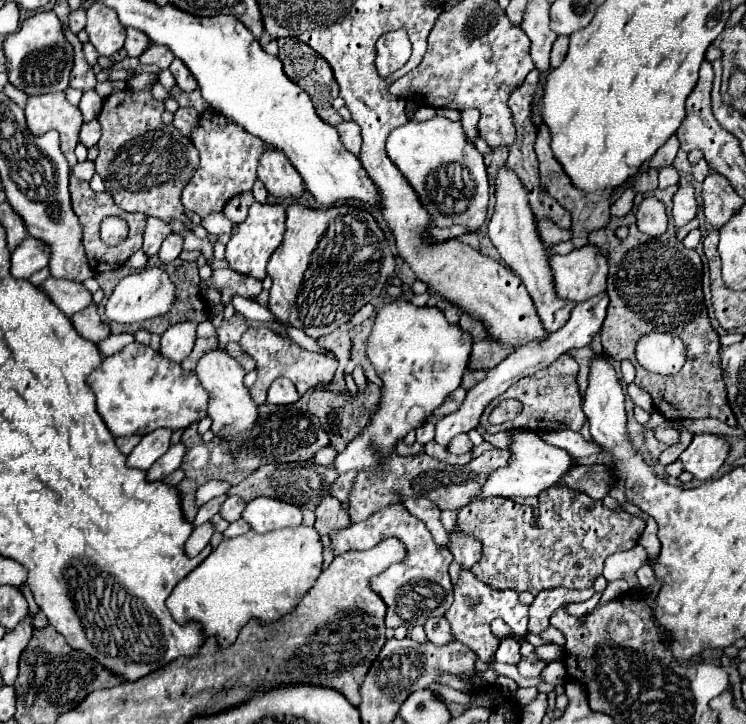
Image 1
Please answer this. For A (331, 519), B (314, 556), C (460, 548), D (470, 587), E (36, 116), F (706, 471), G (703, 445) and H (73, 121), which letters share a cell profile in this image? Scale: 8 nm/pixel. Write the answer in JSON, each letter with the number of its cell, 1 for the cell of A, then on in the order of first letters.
{"A":1,"B":2,"C":3,"D":4,"E":5,"F":6,"G":6,"H":5}

